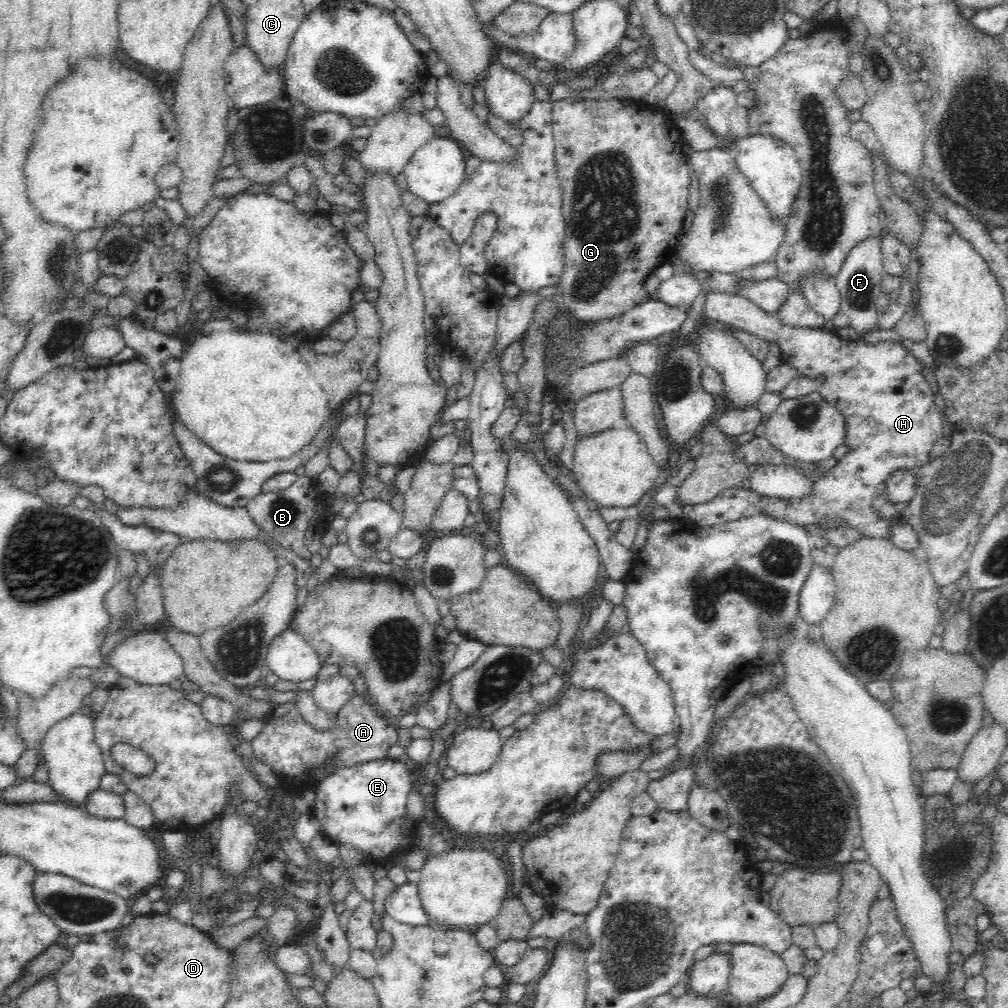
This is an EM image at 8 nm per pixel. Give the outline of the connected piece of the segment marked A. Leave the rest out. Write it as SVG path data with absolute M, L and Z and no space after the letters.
M354 693L346 706L337 714L337 725L331 731L318 731L312 728L294 703L285 702L273 706L266 716L264 728L250 742L254 755L258 756L264 764L270 765L278 776L277 788L292 794L316 787L325 775L312 777L312 772L328 756L334 754L337 756L330 772L350 764L378 760L386 757L388 748L397 743L397 734L396 726L384 716L378 716L366 696L362 697Z

